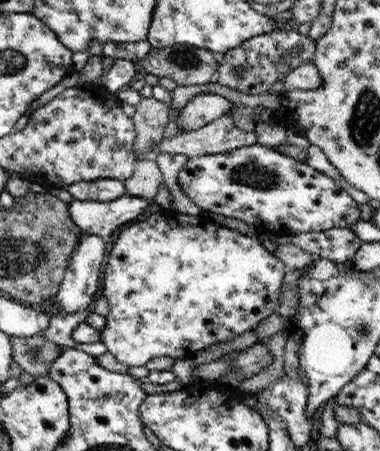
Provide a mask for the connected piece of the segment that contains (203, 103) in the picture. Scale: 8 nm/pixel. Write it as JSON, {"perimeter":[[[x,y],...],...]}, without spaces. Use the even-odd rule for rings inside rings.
{"perimeter":[[[201,92],[180,110],[176,123],[180,132],[193,132],[229,114],[232,105],[232,102],[218,94]]]}

